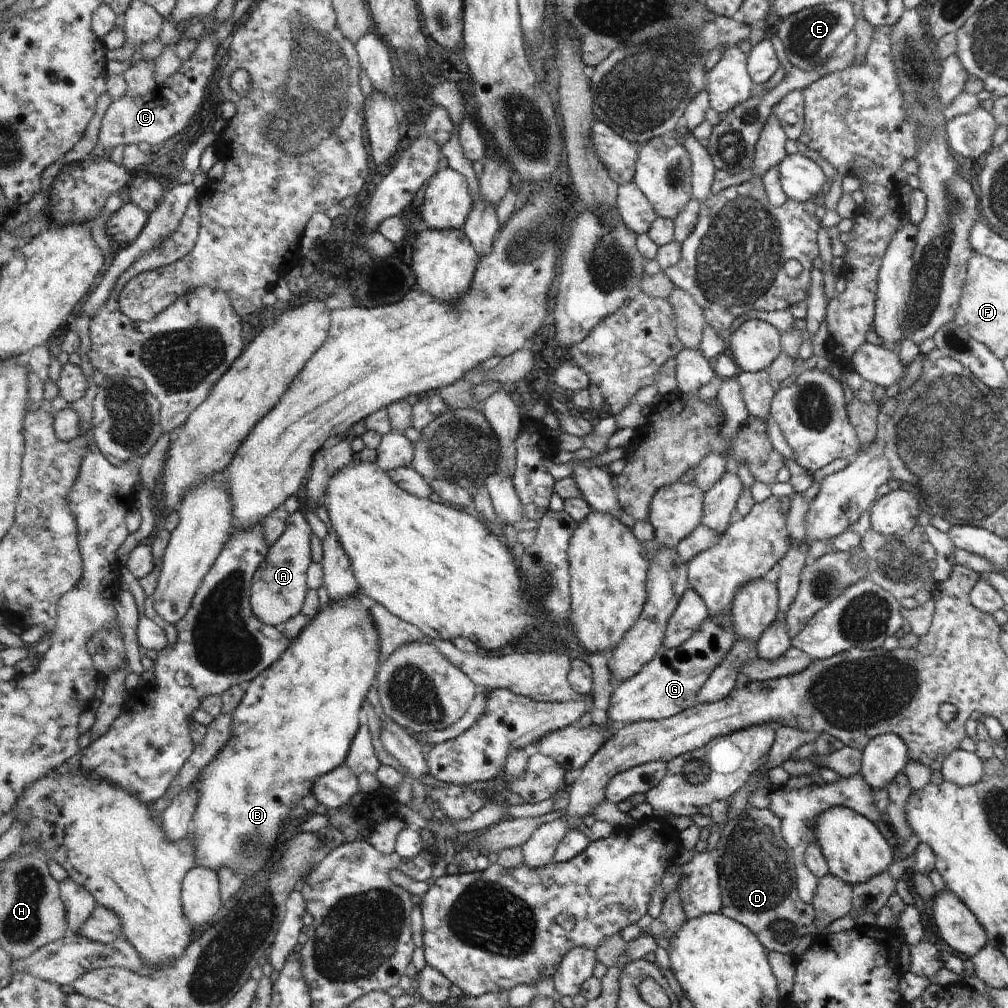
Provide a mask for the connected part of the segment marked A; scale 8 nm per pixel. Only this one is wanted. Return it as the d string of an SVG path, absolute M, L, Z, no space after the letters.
M301 510L289 517L287 528L281 538L273 544L265 562L257 570L252 584L252 609L265 624L277 627L295 618L305 604L309 592L308 568L312 565L311 538L313 529Z

